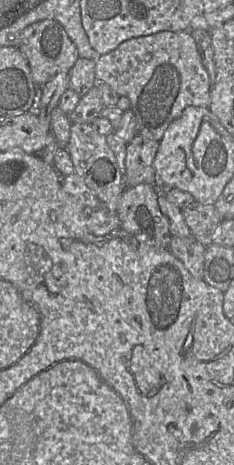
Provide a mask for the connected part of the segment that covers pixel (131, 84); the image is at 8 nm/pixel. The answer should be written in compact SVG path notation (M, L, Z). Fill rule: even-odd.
M189 30L160 31L123 41L113 51L96 57L95 72L97 84L106 83L119 96L129 99L130 109L136 119L136 133L148 140L160 142L167 127L182 115L186 107L209 108L210 105L211 81Z

